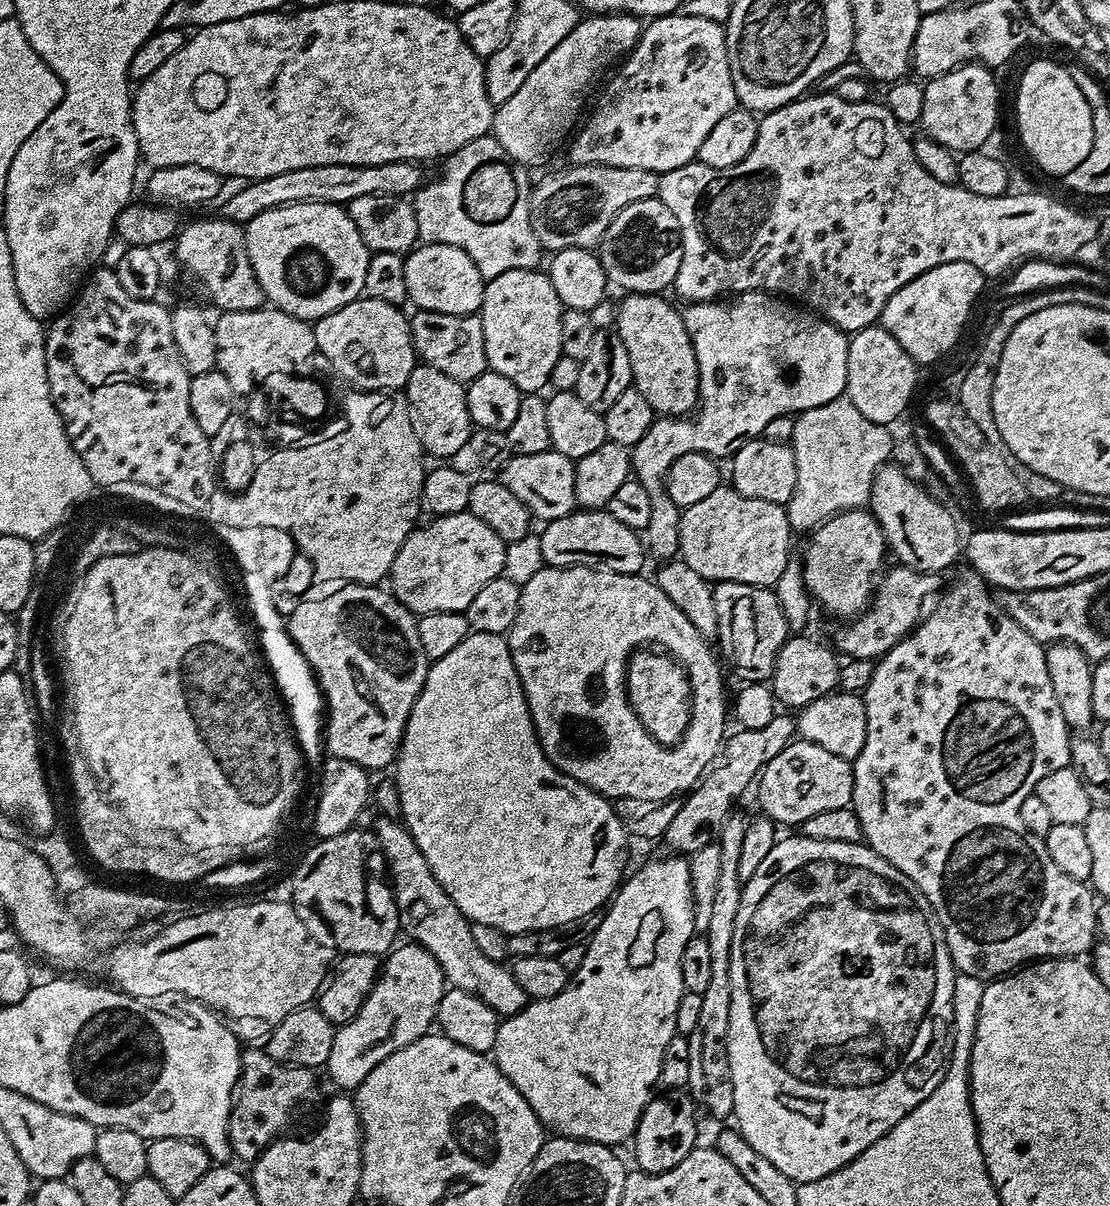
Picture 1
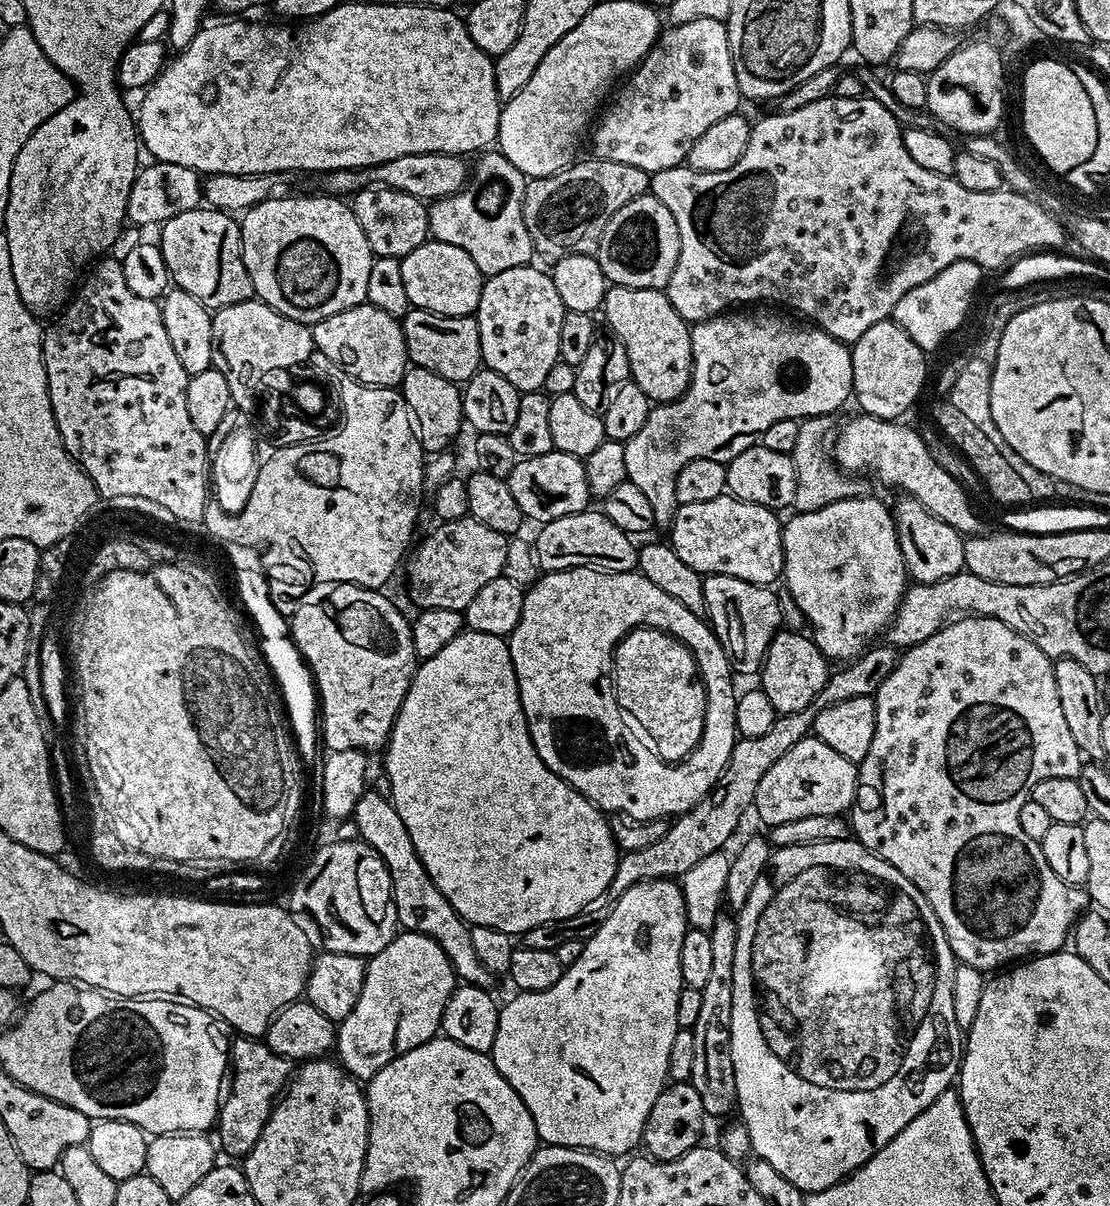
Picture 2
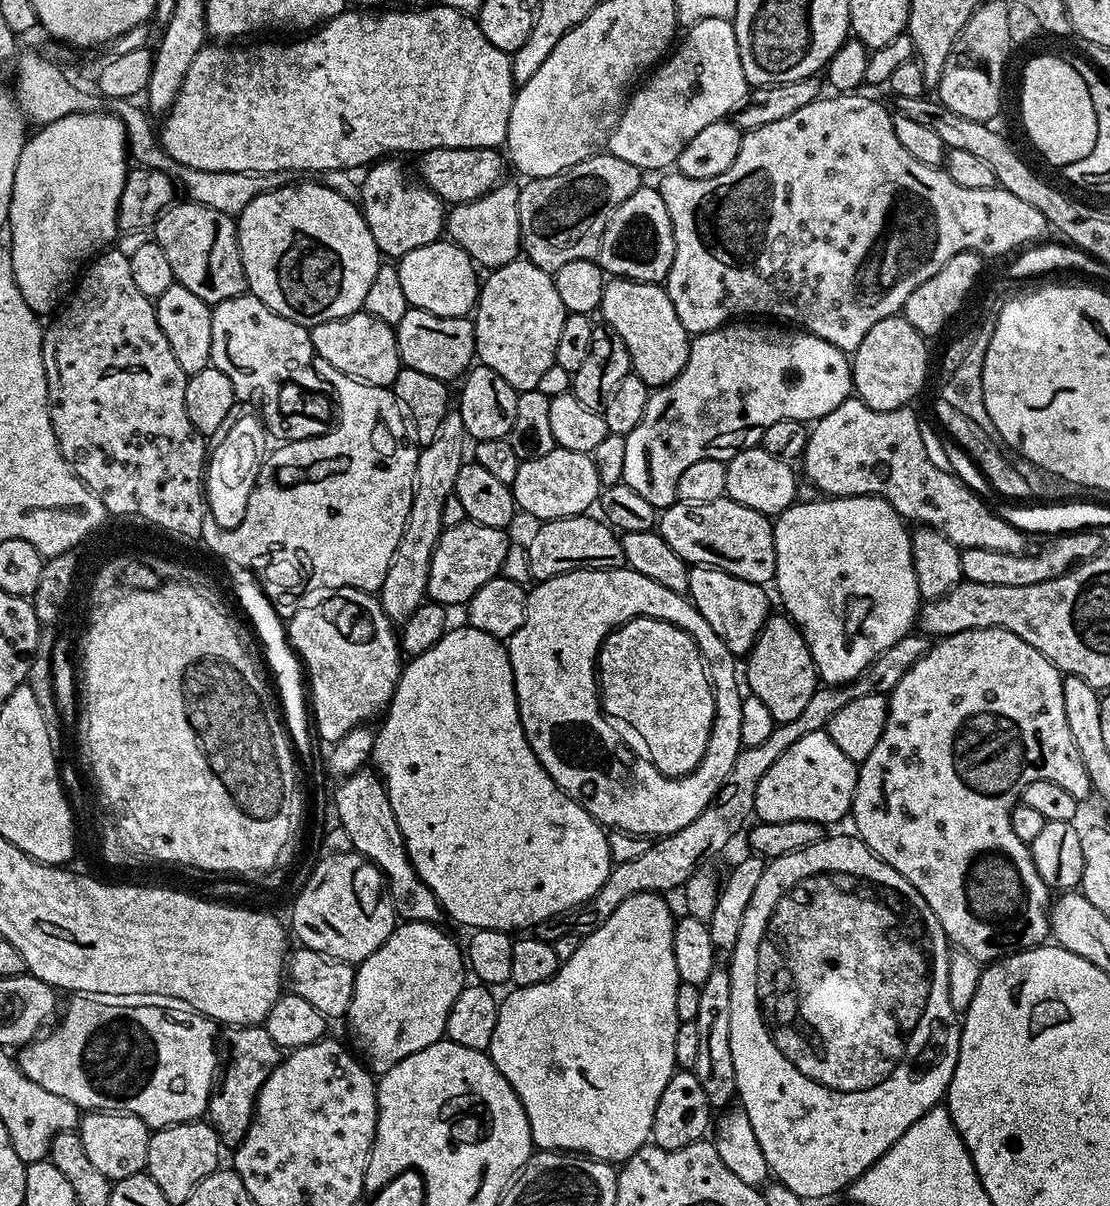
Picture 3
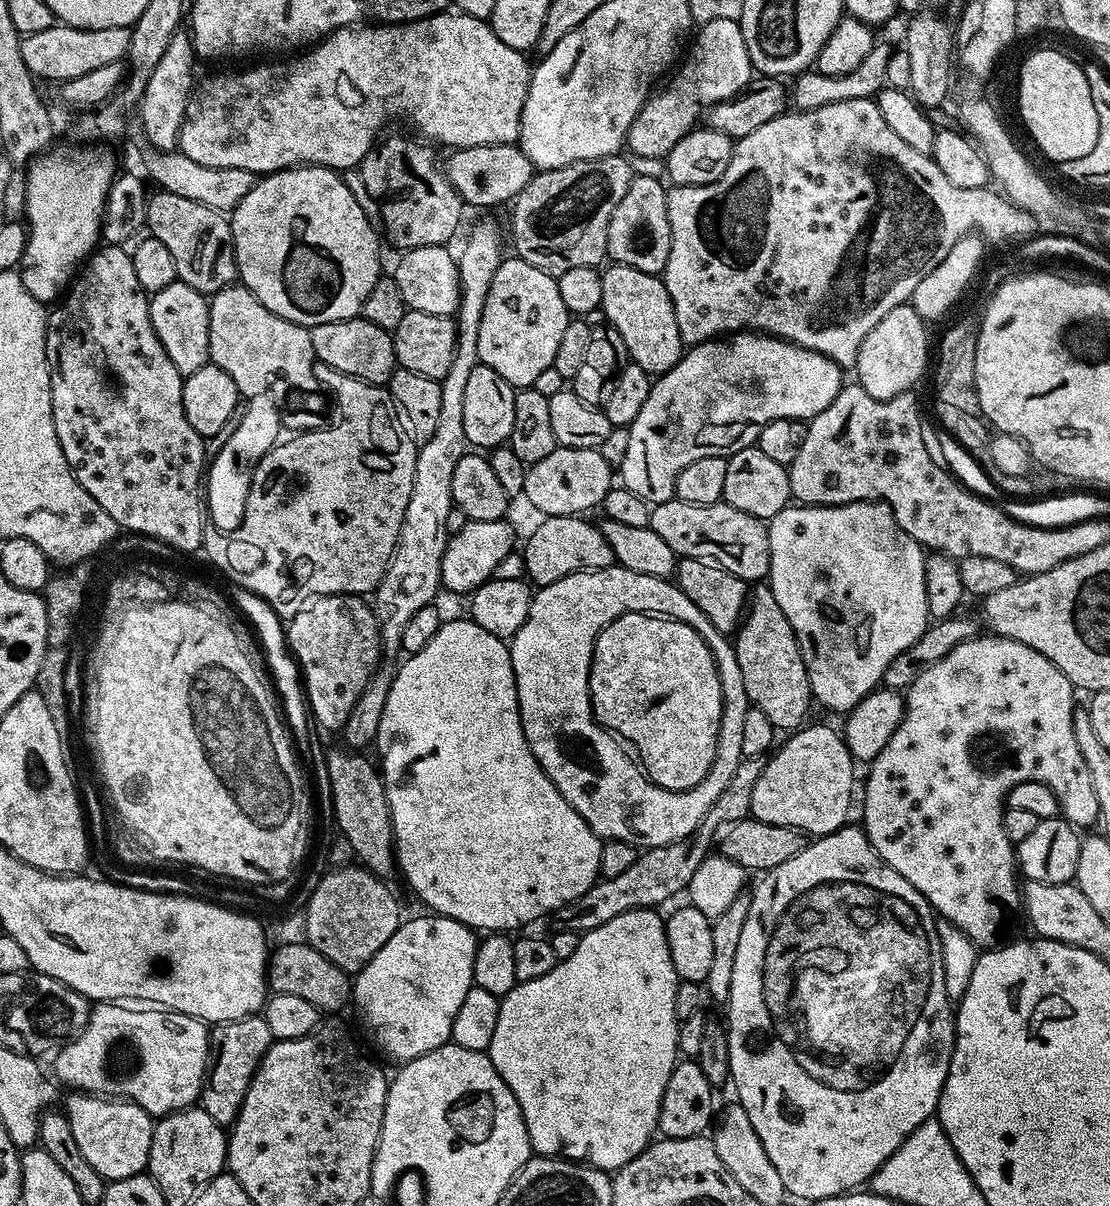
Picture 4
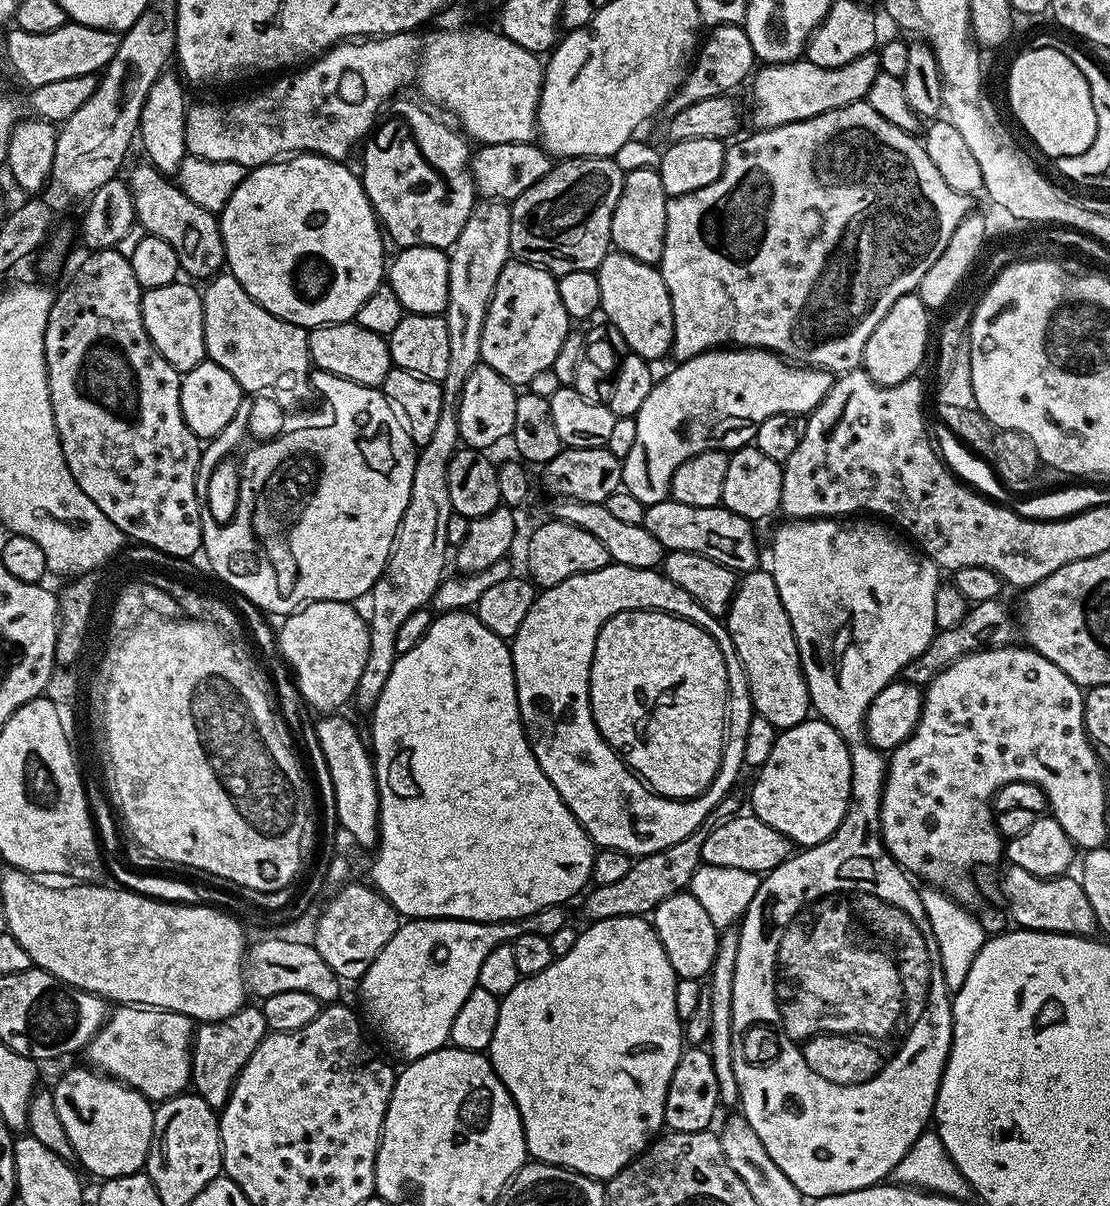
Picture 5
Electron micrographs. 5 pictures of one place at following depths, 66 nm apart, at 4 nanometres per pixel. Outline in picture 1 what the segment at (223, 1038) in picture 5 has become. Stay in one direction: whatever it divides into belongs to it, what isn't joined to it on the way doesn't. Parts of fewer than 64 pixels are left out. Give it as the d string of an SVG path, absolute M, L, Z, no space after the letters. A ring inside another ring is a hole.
M248 1046L240 1054L240 1078L236 1081L236 1091L232 1101L232 1113L228 1119L228 1141L233 1157L238 1161L255 1162L261 1152L288 1128L292 1115L299 1108L307 1106L320 1096L317 1073L310 1068L291 1068L289 1064L279 1064L260 1046ZM260 1092L264 1092L260 1096ZM272 1092L272 1096L270 1093ZM260 1100L280 1108L269 1116L260 1116Z

